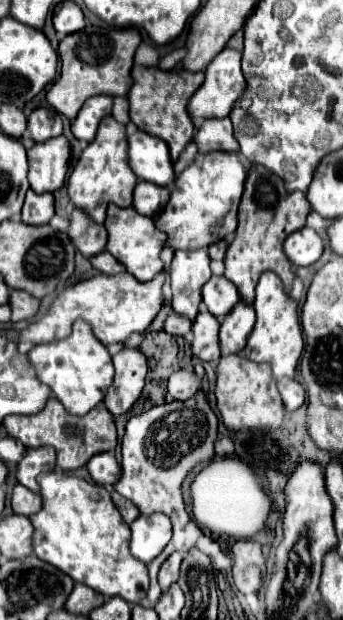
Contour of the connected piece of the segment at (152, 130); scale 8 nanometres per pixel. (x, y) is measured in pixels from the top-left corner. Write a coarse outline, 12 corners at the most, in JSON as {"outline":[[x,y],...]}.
{"outline":[[134,65],[130,119],[172,161],[196,131],[186,105],[204,71]]}

